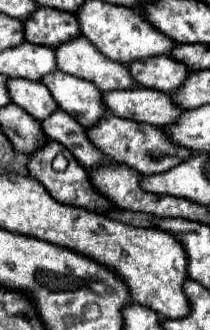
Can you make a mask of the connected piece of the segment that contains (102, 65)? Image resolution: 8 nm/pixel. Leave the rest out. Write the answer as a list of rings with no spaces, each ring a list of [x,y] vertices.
[[[78,37],[56,47],[56,59],[60,71],[92,81],[102,93],[140,87],[126,65],[104,57],[86,37]]]

